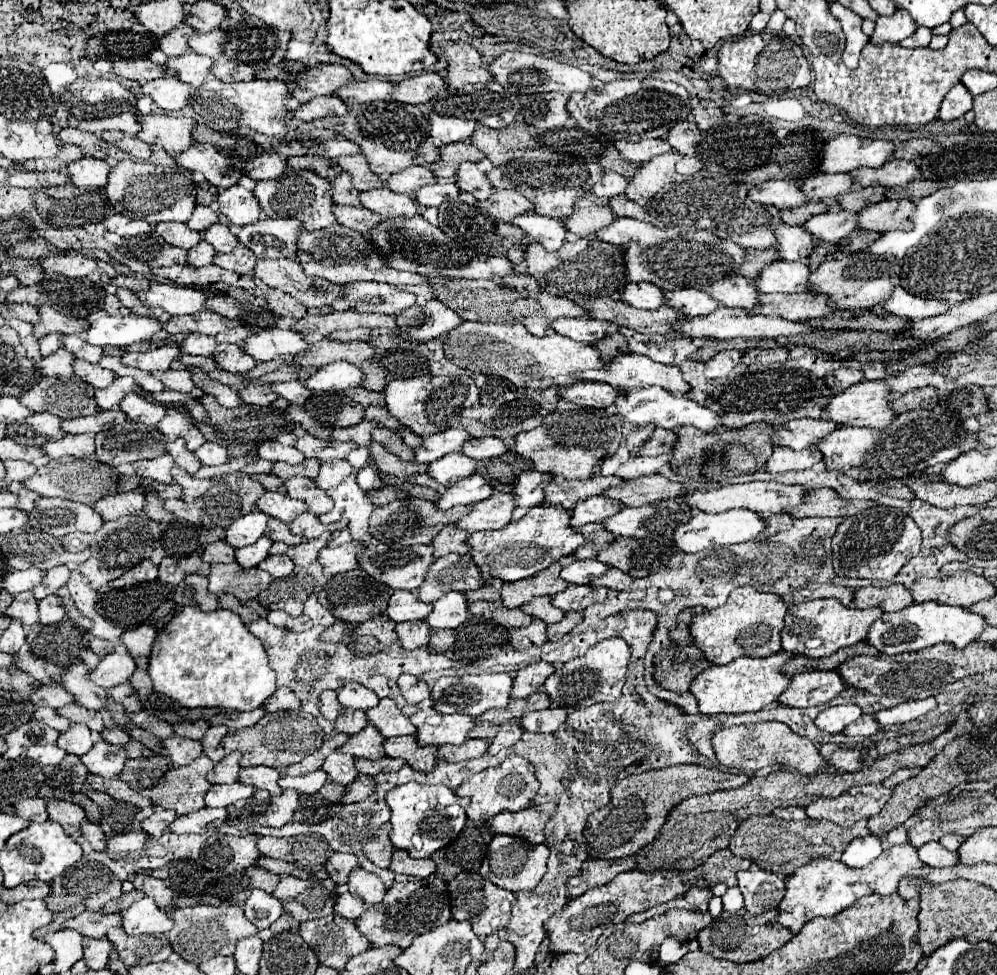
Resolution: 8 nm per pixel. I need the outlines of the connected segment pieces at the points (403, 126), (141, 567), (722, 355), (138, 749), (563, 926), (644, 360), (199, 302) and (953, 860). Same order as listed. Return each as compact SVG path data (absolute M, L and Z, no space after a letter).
M386 99L384 103L356 103L348 105L344 117L322 119L322 127L356 143L366 157L370 171L380 177L388 177L412 165L430 165L438 159L438 147L434 147L428 135L428 121L424 121L424 115L420 115L420 107L416 105L396 103L394 99L388 99L388 103Z
M150 561L138 563L136 567L132 567L130 571L126 571L120 579L110 583L110 589L122 589L122 587L132 587L138 583L148 583L158 579L158 567L154 567Z
M720 351L716 355L712 355L706 361L706 369L704 375L708 379L718 379L718 377L726 377L730 373L730 369L734 369L740 363L742 353L740 351Z
M130 741L124 745L126 753L128 753L128 761L130 759L140 759L140 757L154 757L146 747L142 747L138 741Z
M720 849L712 857L708 857L700 867L692 871L656 871L652 875L644 875L640 871L626 871L616 875L610 883L602 887L592 887L584 895L570 899L562 911L556 911L546 923L544 929L550 937L550 951L558 953L586 953L610 925L622 923L628 915L646 911L658 903L666 903L670 899L682 897L690 887L714 887L716 883L726 883L728 887L736 885L736 871L750 869L752 861L734 857L730 849Z
M618 355L602 369L580 371L574 377L580 381L600 381L614 387L658 385L676 395L684 395L690 389L676 367L656 363L644 355Z
M150 283L146 291L136 293L142 305L160 307L166 315L192 315L204 311L206 293L176 283Z
M936 841L926 843L924 847L920 847L918 849L918 857L920 857L922 863L928 863L930 867L952 867L952 865L960 863L960 857L958 857L956 851L952 853L952 851L944 849Z

